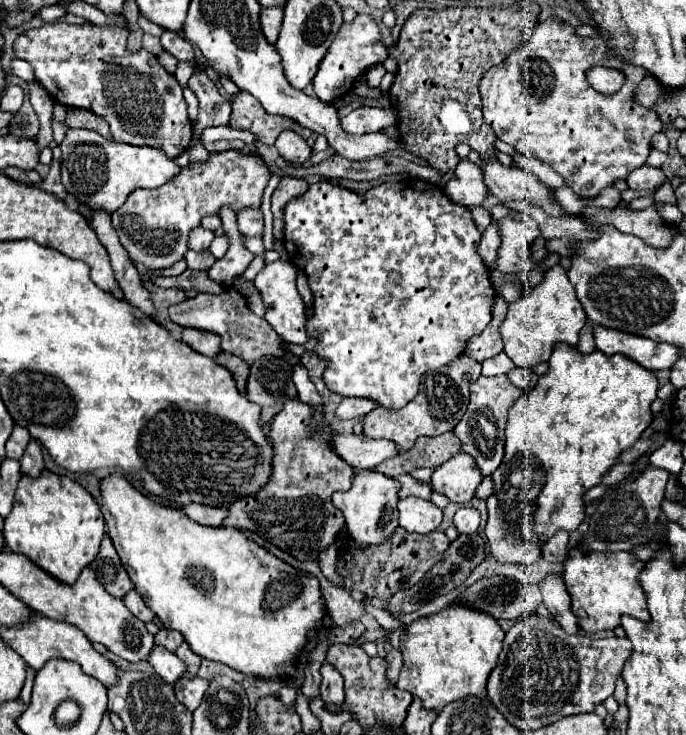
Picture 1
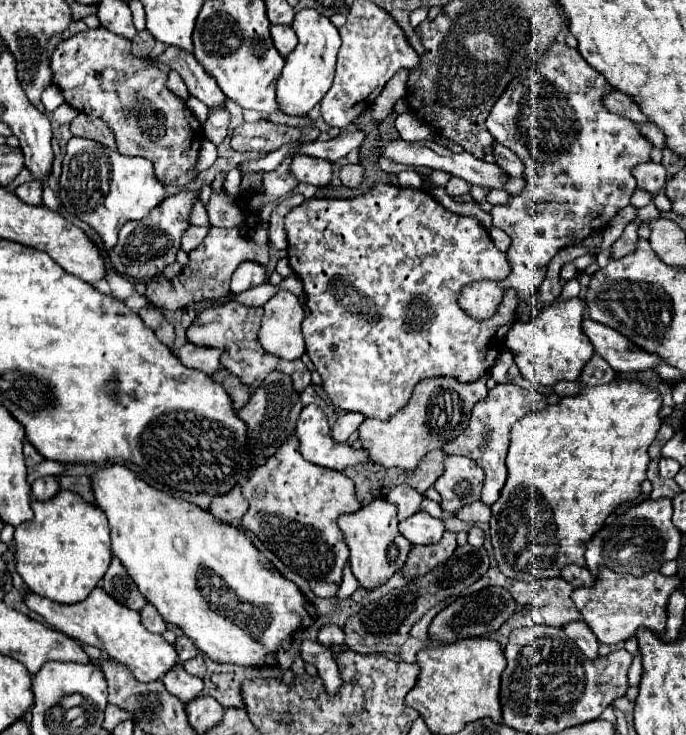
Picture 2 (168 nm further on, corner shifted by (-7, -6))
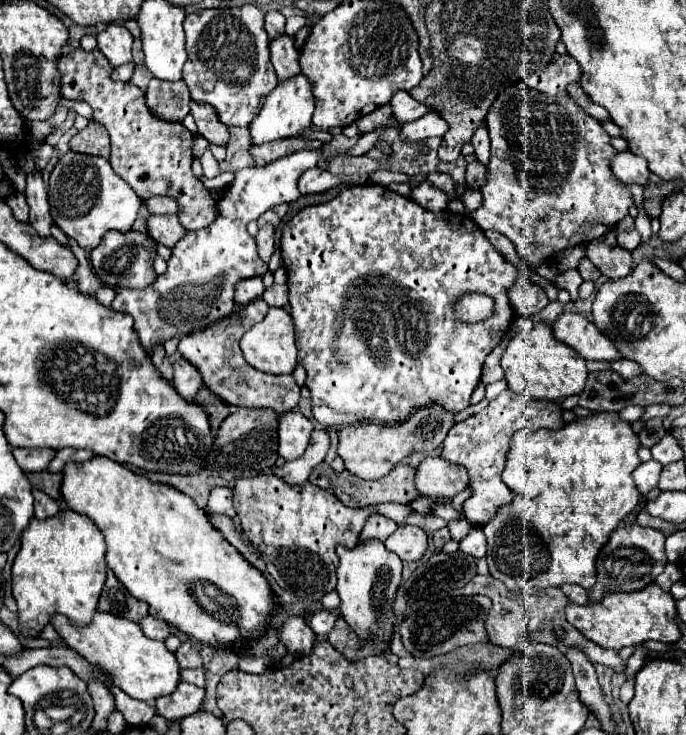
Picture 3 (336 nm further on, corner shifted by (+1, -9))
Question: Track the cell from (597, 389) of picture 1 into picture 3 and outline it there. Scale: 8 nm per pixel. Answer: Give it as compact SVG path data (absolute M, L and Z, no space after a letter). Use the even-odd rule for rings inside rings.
M594 412L586 418L574 418L560 430L518 430L510 440L508 460L502 472L502 480L514 492L514 498L498 508L498 514L482 526L488 538L486 562L490 574L510 590L548 588L566 582L592 588L596 582L594 562L598 550L640 500L640 492L632 480L632 472L640 464L638 448L640 442L632 424L622 420L616 412Z

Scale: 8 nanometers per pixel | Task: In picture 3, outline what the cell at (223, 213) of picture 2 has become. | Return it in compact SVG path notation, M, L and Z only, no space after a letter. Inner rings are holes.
M82 46L76 48L72 54L66 54L62 60L58 60L60 66L60 92L64 98L68 100L82 100L86 104L92 106L94 110L94 120L100 122L108 134L110 134L110 142L112 142L112 154L110 154L110 164L116 170L118 176L122 176L140 198L152 198L152 196L172 196L178 200L180 204L180 222L186 230L202 230L206 226L210 226L210 222L214 222L216 218L216 200L212 198L212 194L208 192L208 188L194 178L192 174L192 132L182 124L182 122L168 122L162 120L158 116L154 116L148 106L146 106L146 94L130 84L130 82L116 82L112 80L112 70L110 62L106 62L106 56L100 50L92 50L86 52Z

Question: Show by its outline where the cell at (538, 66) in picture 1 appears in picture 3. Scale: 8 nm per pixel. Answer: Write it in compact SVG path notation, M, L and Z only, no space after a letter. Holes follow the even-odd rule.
M570 54L558 56L558 60L546 64L544 70L538 70L526 78L524 84L502 98L504 102L498 102L486 116L486 128L490 132L488 178L480 188L484 196L482 206L470 216L482 230L496 230L504 234L516 246L520 260L530 270L536 270L540 264L548 262L550 256L562 252L564 248L582 246L584 242L602 238L628 214L628 208L634 204L630 188L616 180L610 170L610 158L618 154L618 150L614 150L610 144L610 134L596 118L572 102L570 94L566 94L566 86L580 82L580 78L582 70L574 58L570 58ZM524 192L532 192L530 200L536 208L536 212L530 212L528 218L524 218ZM538 196L548 196L550 202L546 204L554 204L556 210L548 212L548 206L544 206Z

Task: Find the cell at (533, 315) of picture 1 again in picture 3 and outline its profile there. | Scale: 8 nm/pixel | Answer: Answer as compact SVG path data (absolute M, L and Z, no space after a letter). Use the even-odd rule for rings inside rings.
M534 322L532 330L520 332L510 340L506 352L502 354L502 370L510 390L532 400L554 402L560 402L572 394L580 394L588 376L586 360L582 360L582 356L564 342L558 342L554 338L552 324L548 322Z

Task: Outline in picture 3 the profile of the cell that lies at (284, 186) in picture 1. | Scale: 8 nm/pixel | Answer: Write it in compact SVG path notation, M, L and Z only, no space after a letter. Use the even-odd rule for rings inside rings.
M264 224L260 228L260 232L256 234L256 242L258 242L258 254L264 262L270 260L272 252L274 252L274 226L272 224Z

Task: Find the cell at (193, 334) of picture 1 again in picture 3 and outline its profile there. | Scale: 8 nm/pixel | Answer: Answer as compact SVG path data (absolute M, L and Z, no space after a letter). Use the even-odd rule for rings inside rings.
M180 358L174 362L174 378L172 378L174 388L184 396L184 398L194 398L198 388L202 386L202 378L194 366L186 362L186 358Z

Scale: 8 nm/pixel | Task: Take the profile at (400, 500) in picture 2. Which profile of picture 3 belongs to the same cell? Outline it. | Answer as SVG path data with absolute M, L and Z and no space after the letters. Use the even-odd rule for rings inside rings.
M370 514L370 518L366 520L360 538L368 540L368 538L378 538L378 540L386 540L390 534L394 534L394 530L398 528L398 524L390 518L386 518L384 514Z

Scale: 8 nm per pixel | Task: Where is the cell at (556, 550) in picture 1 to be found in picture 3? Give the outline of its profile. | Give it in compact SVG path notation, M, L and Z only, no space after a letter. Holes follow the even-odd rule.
M566 584L566 586L560 586L560 590L562 590L574 604L586 604L586 602L588 602L588 590L582 588L582 586Z

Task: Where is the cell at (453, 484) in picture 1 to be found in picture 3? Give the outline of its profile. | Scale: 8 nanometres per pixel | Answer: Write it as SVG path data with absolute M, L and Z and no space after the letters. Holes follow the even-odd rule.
M428 456L418 464L416 486L432 498L454 498L468 486L468 470L440 456Z

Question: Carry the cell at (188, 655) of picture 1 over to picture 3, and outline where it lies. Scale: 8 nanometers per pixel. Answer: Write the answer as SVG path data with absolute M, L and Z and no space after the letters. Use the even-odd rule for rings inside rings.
M188 668L188 670L180 670L180 678L184 682L192 682L200 688L204 688L204 668Z

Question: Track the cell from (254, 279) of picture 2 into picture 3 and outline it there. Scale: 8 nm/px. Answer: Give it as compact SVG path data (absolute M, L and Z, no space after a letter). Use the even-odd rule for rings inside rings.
M248 278L246 282L238 282L236 292L234 292L234 300L236 300L236 304L244 306L244 304L260 298L262 292L264 292L262 278Z

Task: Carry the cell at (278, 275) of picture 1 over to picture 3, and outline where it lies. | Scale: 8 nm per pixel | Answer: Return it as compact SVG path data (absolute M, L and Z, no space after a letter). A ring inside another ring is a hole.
M272 306L266 314L266 318L258 324L254 324L240 340L240 348L244 352L244 358L250 366L262 372L270 374L290 374L296 368L296 344L294 344L294 326L292 316L284 308Z

